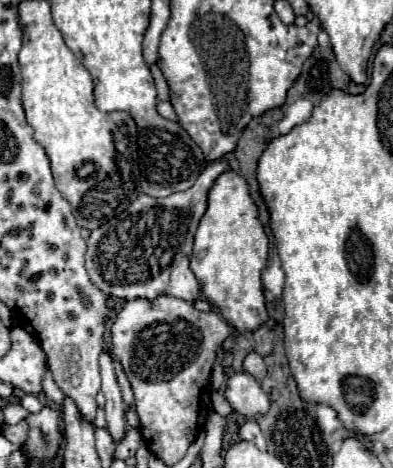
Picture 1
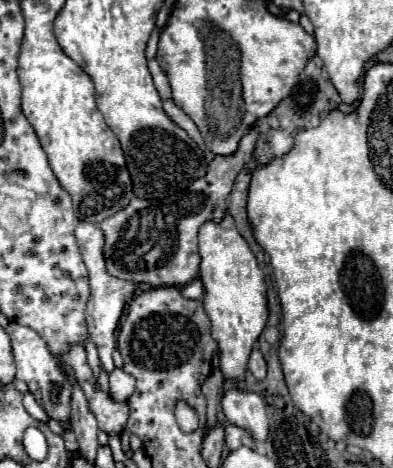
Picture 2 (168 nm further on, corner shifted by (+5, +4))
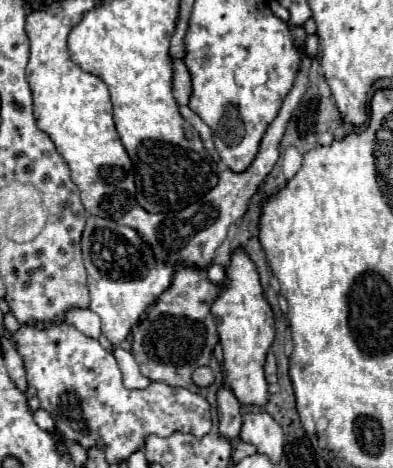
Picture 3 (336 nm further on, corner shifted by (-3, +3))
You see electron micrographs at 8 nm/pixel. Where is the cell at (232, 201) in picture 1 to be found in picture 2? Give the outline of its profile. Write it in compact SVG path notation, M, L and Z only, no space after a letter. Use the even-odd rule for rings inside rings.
M228 211L224 213L222 221L206 221L198 231L198 241L204 309L212 321L212 337L218 341L220 369L224 377L244 379L252 345L268 321L264 275L250 245L240 235L234 217Z

